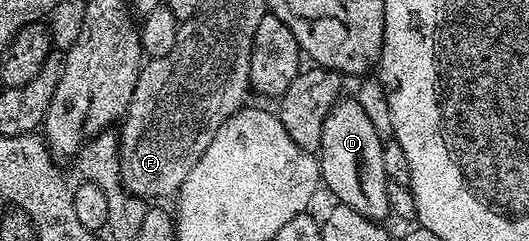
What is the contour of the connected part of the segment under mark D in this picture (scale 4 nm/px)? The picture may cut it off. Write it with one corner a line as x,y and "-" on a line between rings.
342,97
327,112
327,120
323,120
319,161
324,189
329,189
340,205
355,208
355,212
374,220
390,217
390,181
383,172
383,135
352,97

